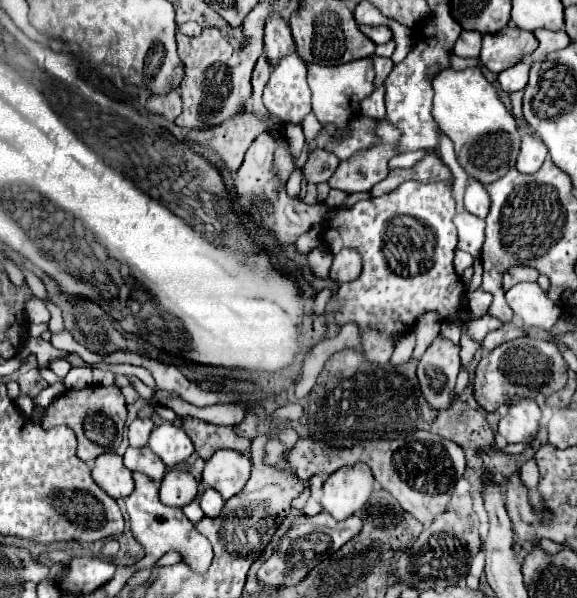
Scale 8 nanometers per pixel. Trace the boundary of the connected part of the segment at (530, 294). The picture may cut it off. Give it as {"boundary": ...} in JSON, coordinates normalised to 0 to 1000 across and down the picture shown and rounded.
{"boundary":[[[901,472],[877,488],[877,502],[908,545],[936,545],[953,552],[971,532],[971,515],[957,508],[929,472]]]}

